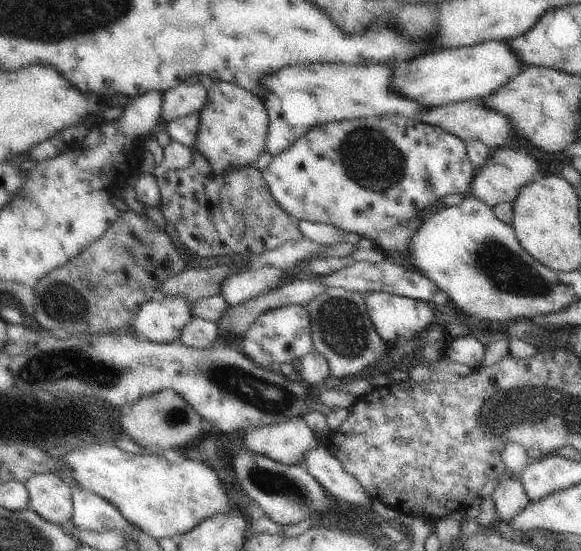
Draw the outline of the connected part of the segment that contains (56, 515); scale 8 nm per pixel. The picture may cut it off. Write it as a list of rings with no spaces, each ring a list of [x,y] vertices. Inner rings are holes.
[[[52,473],[36,474],[25,485],[29,492],[29,508],[38,516],[58,526],[70,522],[74,490],[60,476]]]

